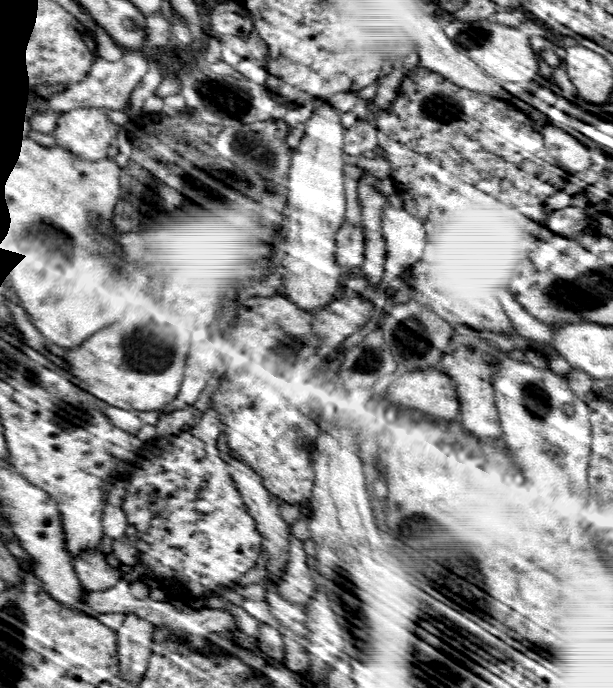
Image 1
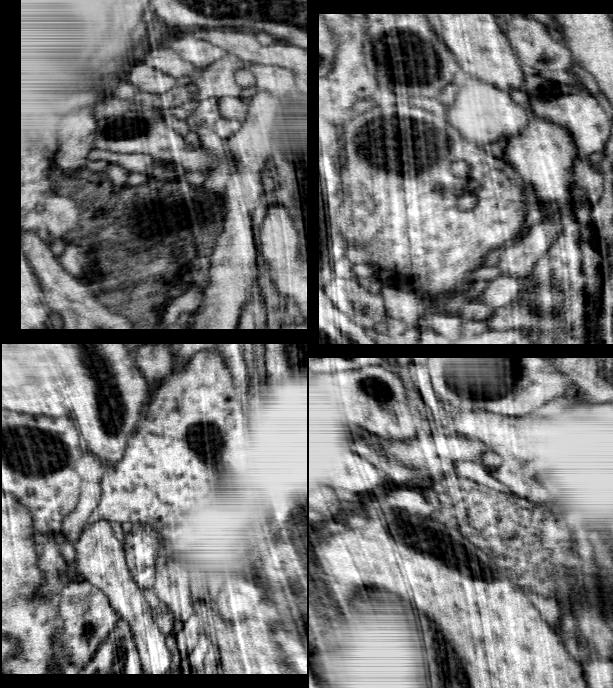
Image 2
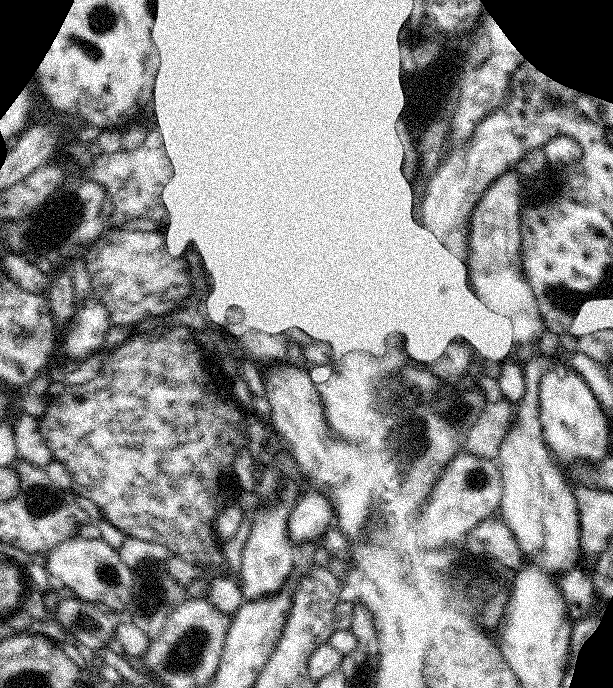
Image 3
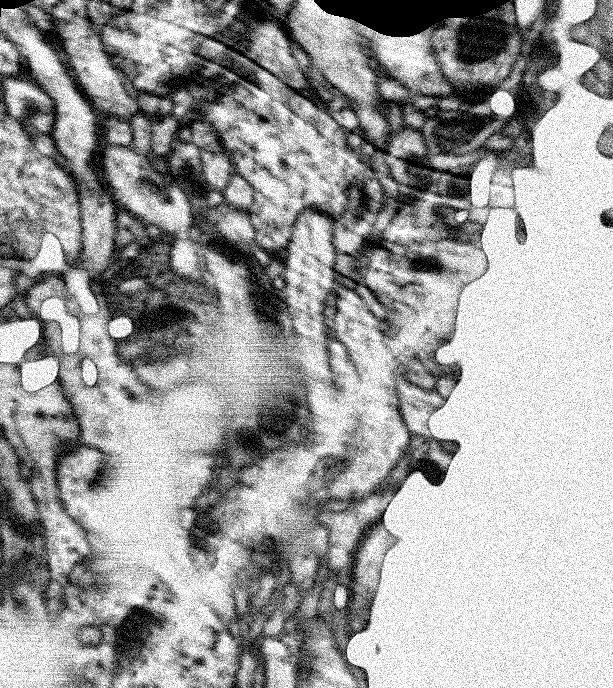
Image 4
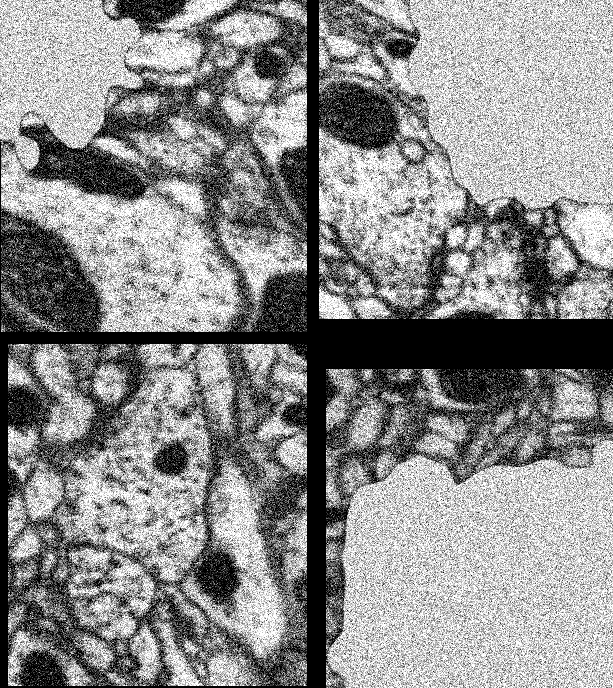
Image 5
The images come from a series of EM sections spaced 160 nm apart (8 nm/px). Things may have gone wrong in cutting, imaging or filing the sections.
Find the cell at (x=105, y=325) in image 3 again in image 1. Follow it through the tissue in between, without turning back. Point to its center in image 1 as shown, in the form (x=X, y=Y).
(x=569, y=221)

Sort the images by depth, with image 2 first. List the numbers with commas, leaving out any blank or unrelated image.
2, 5, 1, 4, 3

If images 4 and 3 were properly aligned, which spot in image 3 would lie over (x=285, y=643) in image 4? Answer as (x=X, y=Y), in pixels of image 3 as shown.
(x=481, y=216)

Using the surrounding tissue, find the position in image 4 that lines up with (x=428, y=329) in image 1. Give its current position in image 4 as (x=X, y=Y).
(x=439, y=455)

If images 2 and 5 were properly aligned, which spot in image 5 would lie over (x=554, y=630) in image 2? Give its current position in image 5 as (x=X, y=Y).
(x=231, y=251)

